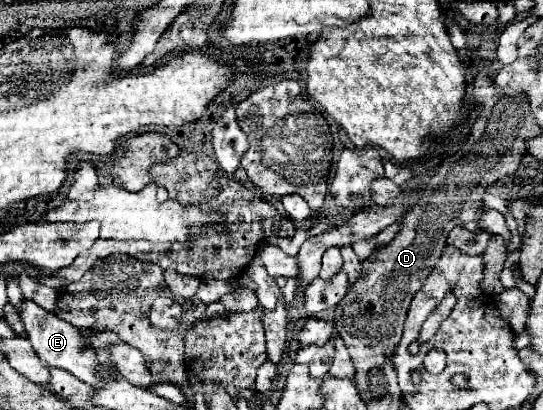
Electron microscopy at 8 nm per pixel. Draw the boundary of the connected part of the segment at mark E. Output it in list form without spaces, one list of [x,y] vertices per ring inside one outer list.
[[[27,298],[21,300],[19,316],[21,316],[21,322],[25,326],[25,334],[27,334],[33,350],[39,354],[41,360],[45,360],[49,366],[57,366],[57,368],[63,368],[63,370],[71,372],[73,376],[77,376],[81,382],[85,382],[89,386],[103,386],[99,374],[109,370],[109,366],[101,366],[97,362],[91,348],[87,348],[89,342],[83,340],[83,336],[79,334],[79,330],[75,326],[61,320],[53,312],[43,310],[39,304],[35,304],[33,300],[27,300]]]

